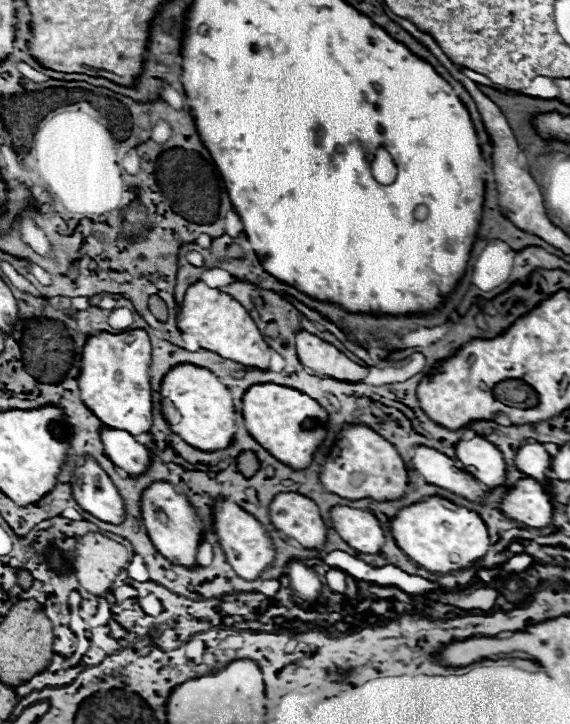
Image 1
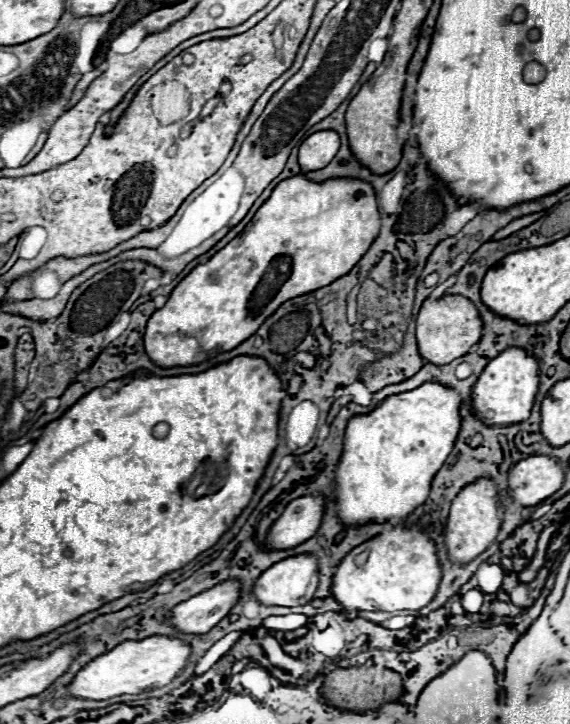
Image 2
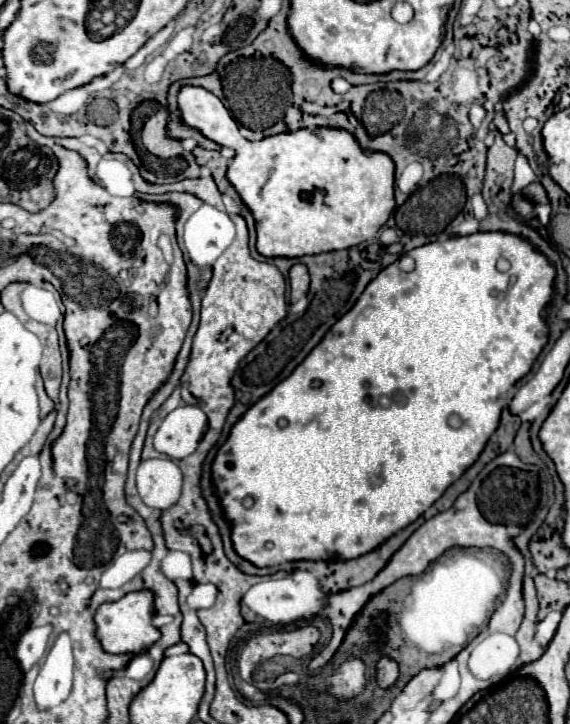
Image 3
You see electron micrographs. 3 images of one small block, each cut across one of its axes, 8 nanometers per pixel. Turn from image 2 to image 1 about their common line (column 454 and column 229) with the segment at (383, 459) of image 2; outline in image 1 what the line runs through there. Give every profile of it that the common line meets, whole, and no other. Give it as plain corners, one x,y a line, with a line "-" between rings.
180,364
168,370
168,374
162,378
160,384
160,396
174,402
178,412
182,414
182,420
176,426
170,426
174,434
178,434
186,444
200,448
204,452
226,448
234,434
234,402
228,392
228,388
214,376
212,372
192,366
192,364

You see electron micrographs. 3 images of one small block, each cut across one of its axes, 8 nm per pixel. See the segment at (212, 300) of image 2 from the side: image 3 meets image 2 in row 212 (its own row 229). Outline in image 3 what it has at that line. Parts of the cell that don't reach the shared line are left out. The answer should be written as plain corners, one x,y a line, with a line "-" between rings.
182,86
180,92
178,92
178,112
180,112
180,118
186,126
198,130
202,136
206,136
208,140
220,144
220,146
226,146
226,148
232,148
236,154
234,158
230,160
228,164
228,182
236,188
236,192
240,194
242,198
242,204
252,212
254,216
254,222
256,222
256,250
266,256
266,258
302,258
306,254
320,254
320,252
332,252
332,250
346,250
346,248
352,248
352,246
358,246
370,238
376,236
376,232
386,224
386,220
390,218
390,214
394,212
396,208
396,202
394,202
394,162
388,154
382,154
382,152
374,152
374,154
364,154
362,148
358,146
358,142
354,140
354,136
346,130
336,130
336,128
316,128
316,130
296,130
296,132
282,132
282,134
276,134
276,136
270,136
270,138
262,138
260,142
250,142
246,138
242,138
236,130
234,130
234,118
230,116
230,112
226,110
226,106
222,104
220,98
216,98
212,92
208,92
206,88
200,88
200,86

